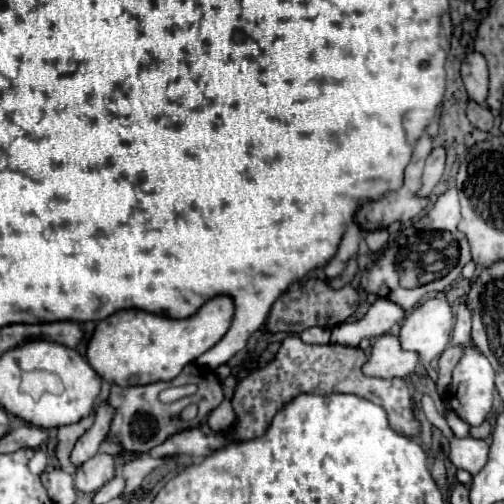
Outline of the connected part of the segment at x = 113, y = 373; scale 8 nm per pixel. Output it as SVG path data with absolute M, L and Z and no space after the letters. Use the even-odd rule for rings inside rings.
M215 297L207 301L195 315L183 321L163 321L161 315L139 309L117 311L97 323L87 343L87 361L91 367L95 367L101 379L119 387L171 381L187 363L211 349L227 333L231 319L231 297Z

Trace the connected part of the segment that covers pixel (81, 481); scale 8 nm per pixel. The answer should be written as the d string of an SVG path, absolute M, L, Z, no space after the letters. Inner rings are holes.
M97 453L89 461L77 467L75 471L75 489L83 493L99 491L107 481L111 481L115 475L115 461L113 455Z

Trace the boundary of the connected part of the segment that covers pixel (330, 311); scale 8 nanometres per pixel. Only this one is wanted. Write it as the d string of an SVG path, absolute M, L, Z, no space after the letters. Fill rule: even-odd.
M307 279L307 283L297 283L293 285L287 293L283 293L277 303L273 305L269 313L269 321L265 325L265 331L269 333L303 333L309 327L325 327L333 329L345 319L349 319L357 309L359 309L359 291L353 285L345 285L343 289L331 289L327 281L323 279Z

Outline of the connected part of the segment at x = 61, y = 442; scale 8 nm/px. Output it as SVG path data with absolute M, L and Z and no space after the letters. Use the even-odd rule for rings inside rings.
M89 415L87 419L81 419L79 423L73 423L73 425L67 425L67 427L59 427L57 429L57 445L55 445L55 457L61 465L63 471L67 473L73 473L73 465L69 461L69 453L71 453L71 447L75 445L77 437L83 435L83 431L87 431L87 427L91 427L91 419L93 415Z

